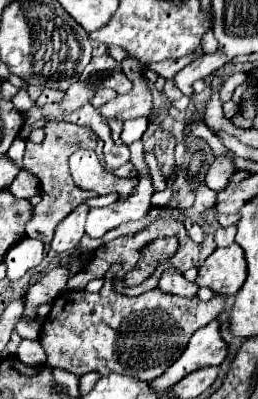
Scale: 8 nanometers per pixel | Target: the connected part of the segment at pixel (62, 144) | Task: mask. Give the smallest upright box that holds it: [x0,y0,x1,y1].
[23,121,103,245]

